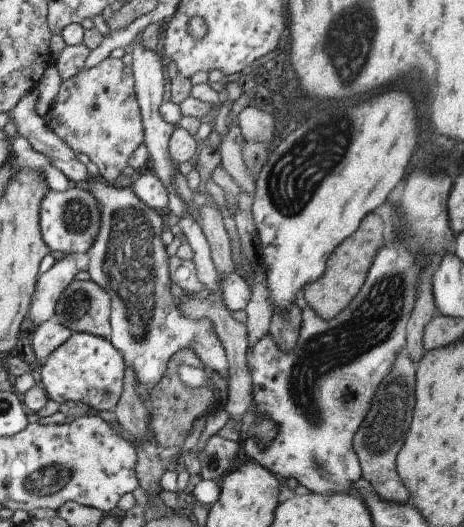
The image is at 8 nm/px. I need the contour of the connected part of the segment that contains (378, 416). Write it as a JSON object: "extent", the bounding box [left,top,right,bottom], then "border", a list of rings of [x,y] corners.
{"extent":[351,349,416,504],"border":[[[404,349],[397,352],[389,374],[375,388],[370,406],[351,438],[353,452],[359,460],[361,478],[371,484],[371,490],[375,492],[375,496],[379,496],[385,502],[397,502],[397,504],[411,504],[411,498],[407,490],[401,486],[393,464],[395,464],[395,454],[399,452],[403,444],[407,424],[411,420],[413,376],[415,376],[416,369],[413,364],[413,360],[407,358],[407,352]]]}

